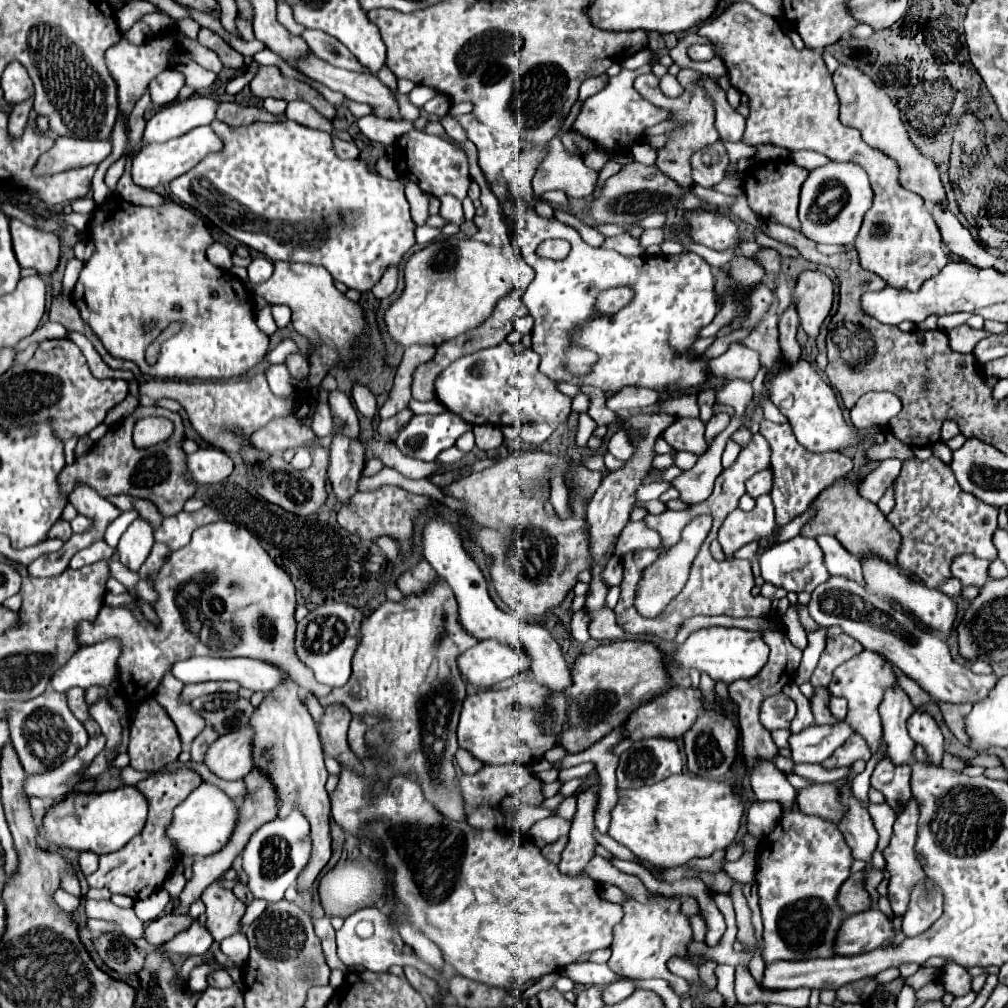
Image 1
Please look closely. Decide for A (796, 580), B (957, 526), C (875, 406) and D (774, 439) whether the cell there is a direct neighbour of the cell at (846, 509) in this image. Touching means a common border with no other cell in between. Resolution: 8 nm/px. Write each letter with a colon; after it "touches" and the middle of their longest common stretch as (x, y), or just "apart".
A: touches (806, 536)
B: touches (898, 534)
C: apart
D: touches (827, 487)

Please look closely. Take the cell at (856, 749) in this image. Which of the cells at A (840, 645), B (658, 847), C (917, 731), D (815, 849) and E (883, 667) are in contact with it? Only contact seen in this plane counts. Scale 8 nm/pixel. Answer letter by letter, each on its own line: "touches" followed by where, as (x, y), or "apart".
A: apart
B: apart
C: apart
D: apart
E: touches (864, 740)

